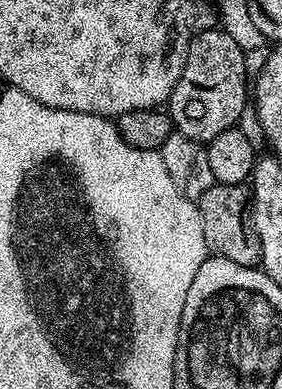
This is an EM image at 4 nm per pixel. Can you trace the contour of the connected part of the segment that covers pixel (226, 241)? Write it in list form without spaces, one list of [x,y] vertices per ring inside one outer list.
[[[215,182],[208,192],[196,199],[200,224],[204,228],[206,249],[211,255],[232,260],[232,264],[257,267],[262,260],[262,245],[256,236],[252,213],[252,190],[246,184]]]

